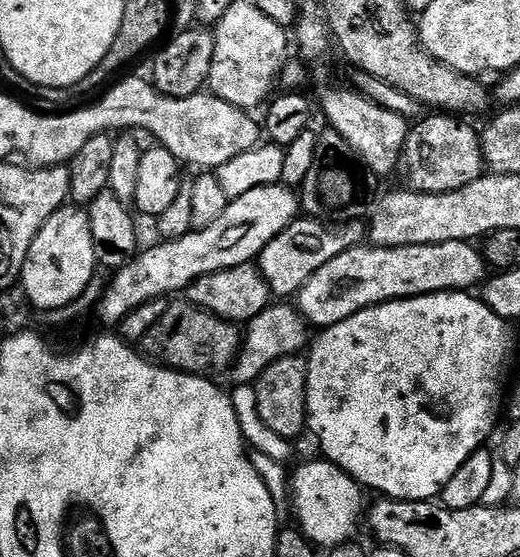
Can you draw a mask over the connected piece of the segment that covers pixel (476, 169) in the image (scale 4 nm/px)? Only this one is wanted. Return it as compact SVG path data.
M437 116L437 121L424 121L420 119L408 130L408 138L404 144L402 154L403 168L408 168L408 181L411 192L414 193L453 193L470 183L474 183L479 177L485 176L486 166L482 147L480 146L480 133L472 130L471 124L460 119L449 119L447 116Z

